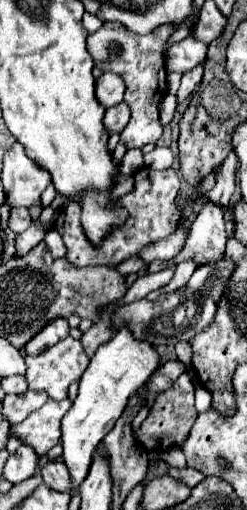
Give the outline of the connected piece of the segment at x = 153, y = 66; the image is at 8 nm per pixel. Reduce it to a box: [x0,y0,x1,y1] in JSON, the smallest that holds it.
[88,22,178,148]

